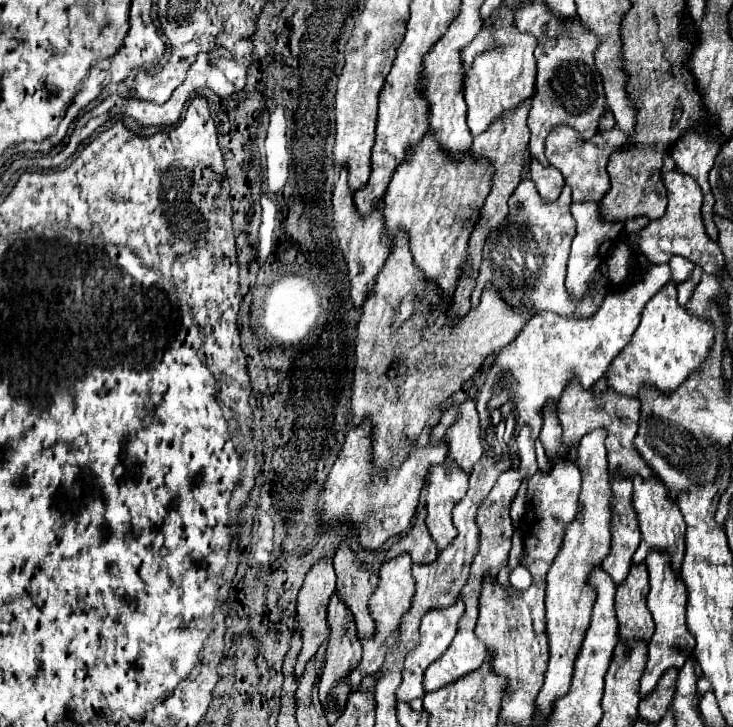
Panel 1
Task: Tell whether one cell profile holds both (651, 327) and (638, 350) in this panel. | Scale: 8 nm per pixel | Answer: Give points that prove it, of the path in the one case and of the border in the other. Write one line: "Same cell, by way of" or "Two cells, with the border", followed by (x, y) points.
Same cell, by way of (645, 341)

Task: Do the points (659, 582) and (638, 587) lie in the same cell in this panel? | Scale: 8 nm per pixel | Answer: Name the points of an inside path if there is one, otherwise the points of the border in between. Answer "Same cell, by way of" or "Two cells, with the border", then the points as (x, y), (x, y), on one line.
Two cells, with the border (645, 563), (649, 574), (649, 592), (646, 602), (655, 624), (654, 635), (649, 641)

